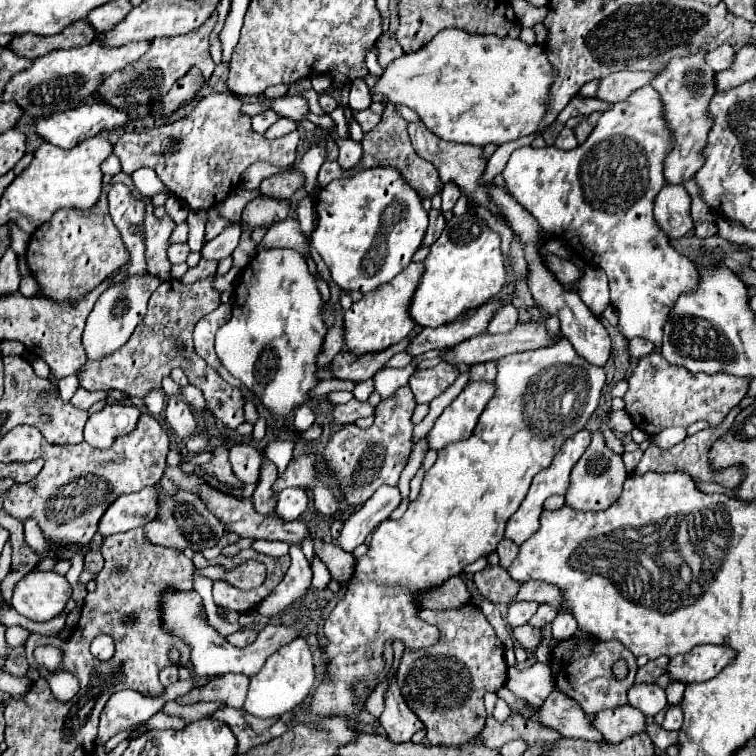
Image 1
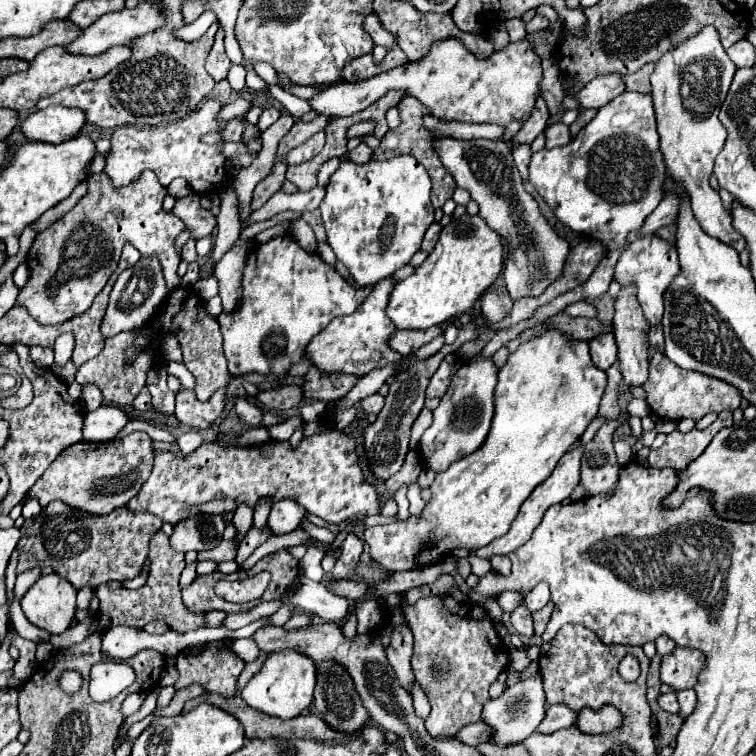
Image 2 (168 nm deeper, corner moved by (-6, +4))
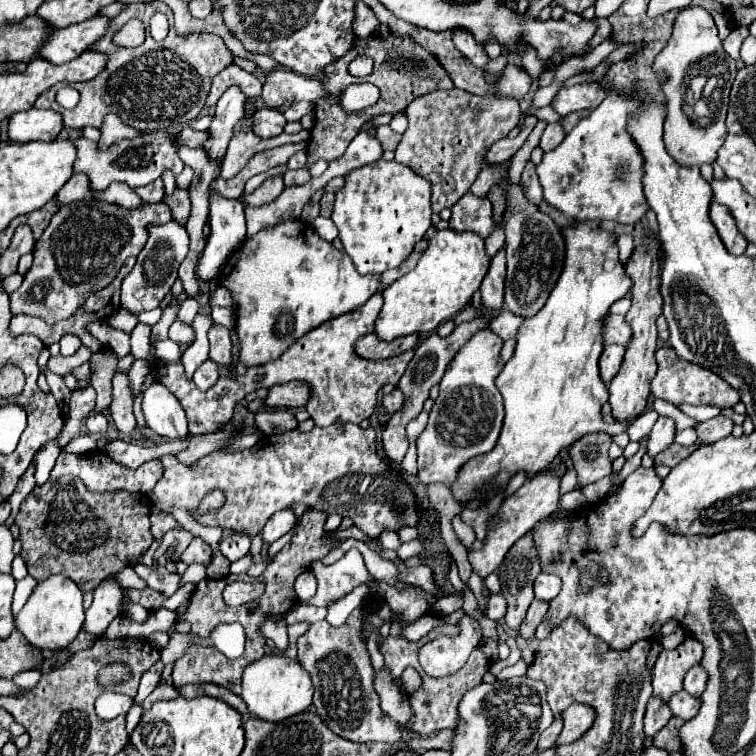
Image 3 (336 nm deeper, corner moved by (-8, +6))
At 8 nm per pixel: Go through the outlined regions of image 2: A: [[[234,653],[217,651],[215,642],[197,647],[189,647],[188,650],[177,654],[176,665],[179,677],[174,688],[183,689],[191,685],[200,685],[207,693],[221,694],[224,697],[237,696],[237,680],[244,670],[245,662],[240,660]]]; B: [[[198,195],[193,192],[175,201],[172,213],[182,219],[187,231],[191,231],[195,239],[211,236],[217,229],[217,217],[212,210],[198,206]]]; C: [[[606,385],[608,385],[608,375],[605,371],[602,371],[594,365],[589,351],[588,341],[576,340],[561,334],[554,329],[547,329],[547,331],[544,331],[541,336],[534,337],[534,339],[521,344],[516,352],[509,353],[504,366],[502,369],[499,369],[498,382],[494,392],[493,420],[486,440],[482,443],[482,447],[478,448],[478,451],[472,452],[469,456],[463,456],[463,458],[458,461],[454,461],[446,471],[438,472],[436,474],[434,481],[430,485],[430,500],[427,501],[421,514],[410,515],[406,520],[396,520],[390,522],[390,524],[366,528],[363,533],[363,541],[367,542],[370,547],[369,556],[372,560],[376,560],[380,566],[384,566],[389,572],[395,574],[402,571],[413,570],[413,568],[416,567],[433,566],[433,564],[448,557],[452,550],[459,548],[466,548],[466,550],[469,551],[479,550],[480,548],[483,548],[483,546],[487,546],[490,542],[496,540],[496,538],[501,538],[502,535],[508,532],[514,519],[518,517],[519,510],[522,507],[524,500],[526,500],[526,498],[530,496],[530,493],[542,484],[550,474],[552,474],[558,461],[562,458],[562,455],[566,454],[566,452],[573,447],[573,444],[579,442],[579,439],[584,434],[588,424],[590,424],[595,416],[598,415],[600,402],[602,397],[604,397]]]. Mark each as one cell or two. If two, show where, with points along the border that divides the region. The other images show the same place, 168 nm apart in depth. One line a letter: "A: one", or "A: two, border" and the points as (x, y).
A: one
B: one
C: one

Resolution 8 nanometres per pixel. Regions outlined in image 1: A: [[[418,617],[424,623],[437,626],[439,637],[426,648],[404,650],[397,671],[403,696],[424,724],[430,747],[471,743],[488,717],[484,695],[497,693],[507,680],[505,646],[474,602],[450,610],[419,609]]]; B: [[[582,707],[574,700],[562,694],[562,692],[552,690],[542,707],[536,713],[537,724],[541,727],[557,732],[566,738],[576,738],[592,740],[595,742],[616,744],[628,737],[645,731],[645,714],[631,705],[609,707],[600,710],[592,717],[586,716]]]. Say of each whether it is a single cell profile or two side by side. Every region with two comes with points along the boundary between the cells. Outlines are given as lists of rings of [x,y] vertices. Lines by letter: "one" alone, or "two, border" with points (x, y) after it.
A: one
B: two, border (591, 717), (590, 724), (605, 742)

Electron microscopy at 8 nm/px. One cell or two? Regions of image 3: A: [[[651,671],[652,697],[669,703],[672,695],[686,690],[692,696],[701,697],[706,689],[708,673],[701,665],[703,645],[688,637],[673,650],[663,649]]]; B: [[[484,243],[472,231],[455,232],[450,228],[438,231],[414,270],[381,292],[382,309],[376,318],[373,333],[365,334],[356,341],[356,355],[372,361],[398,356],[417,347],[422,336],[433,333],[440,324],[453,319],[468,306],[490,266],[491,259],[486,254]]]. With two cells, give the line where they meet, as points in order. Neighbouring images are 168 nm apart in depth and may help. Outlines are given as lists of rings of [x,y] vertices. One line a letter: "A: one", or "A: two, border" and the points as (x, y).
A: two, border (700, 663), (696, 663), (683, 676), (683, 688)
B: two, border (373, 333), (383, 340), (390, 340), (412, 333), (420, 337)

